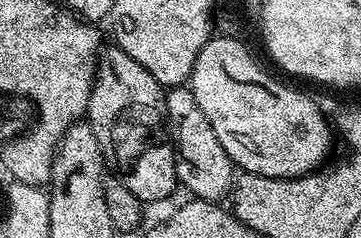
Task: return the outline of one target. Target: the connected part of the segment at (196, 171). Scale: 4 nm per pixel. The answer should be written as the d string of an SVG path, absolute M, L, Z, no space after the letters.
M173 87L165 94L165 116L169 122L169 135L173 138L173 151L177 154L177 180L182 186L190 189L194 198L202 201L220 202L221 196L230 192L235 181L235 166L233 160L223 151L223 143L219 143L219 135L207 123L207 115L199 111L199 103L195 103L192 88Z

